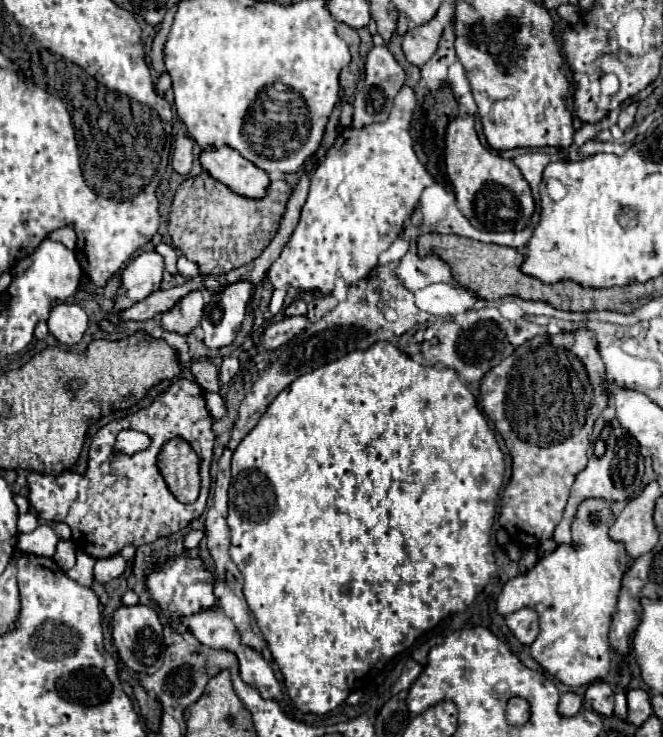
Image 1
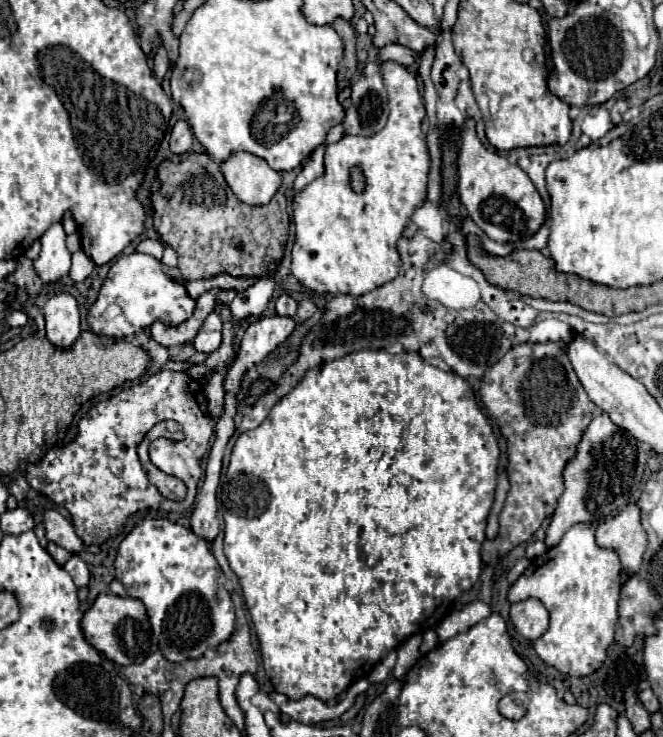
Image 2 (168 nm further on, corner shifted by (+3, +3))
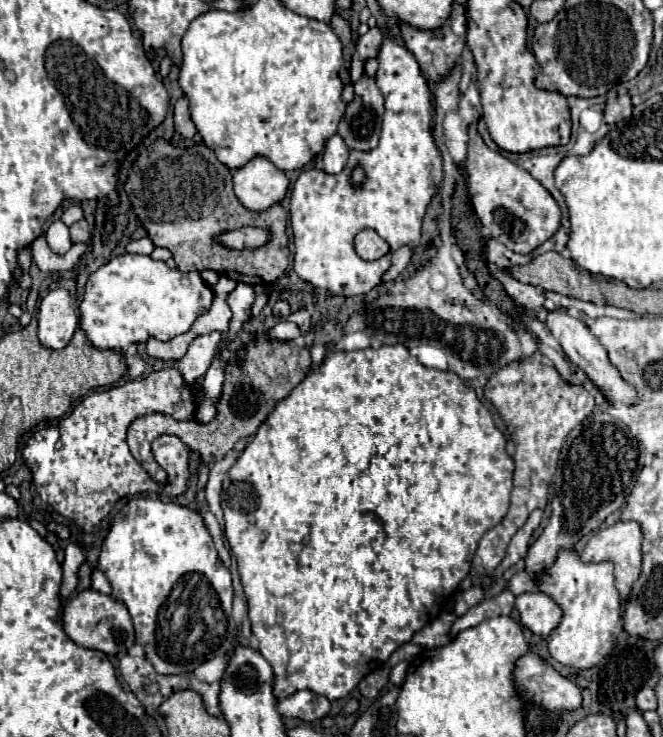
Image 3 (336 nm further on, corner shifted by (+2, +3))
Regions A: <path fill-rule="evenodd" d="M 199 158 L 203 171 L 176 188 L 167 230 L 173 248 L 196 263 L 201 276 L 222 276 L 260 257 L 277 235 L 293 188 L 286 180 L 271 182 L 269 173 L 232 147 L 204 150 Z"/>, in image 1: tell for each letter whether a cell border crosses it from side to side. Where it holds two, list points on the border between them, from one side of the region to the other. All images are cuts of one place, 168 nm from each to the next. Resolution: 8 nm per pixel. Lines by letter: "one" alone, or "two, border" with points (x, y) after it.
A: two, border (203, 170), (207, 170), (236, 193), (248, 198), (261, 198), (265, 196), (271, 182)

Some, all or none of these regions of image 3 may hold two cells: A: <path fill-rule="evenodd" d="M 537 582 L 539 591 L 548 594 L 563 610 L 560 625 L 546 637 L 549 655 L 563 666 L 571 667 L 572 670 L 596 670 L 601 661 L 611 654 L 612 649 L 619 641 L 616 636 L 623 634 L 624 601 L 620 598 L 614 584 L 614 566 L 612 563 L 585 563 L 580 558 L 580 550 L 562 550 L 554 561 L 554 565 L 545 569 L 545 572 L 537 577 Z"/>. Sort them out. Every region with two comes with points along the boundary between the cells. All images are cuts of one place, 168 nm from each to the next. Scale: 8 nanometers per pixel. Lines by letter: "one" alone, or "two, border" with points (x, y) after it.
A: one

